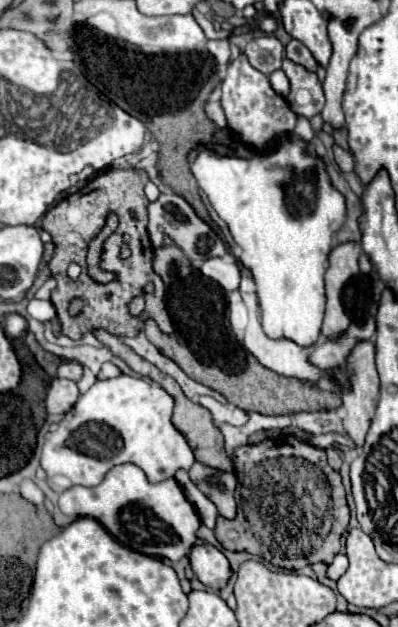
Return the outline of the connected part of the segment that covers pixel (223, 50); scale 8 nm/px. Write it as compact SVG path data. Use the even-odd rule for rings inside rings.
M209 40L207 50L217 58L217 64L229 64L229 40Z

